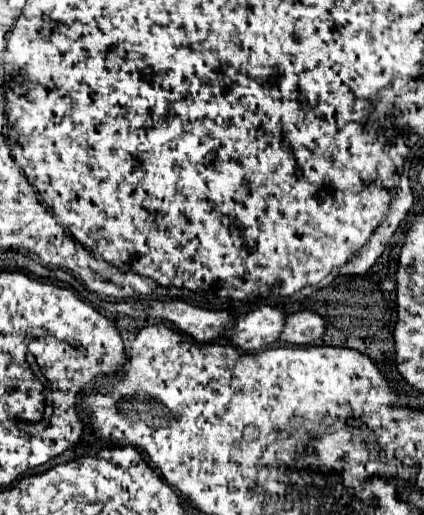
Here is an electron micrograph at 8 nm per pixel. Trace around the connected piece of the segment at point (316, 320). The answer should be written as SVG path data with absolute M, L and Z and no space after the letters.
M299 310L285 318L285 328L279 336L279 342L293 344L293 346L307 346L313 340L321 338L325 332L325 320L311 312L311 310Z

